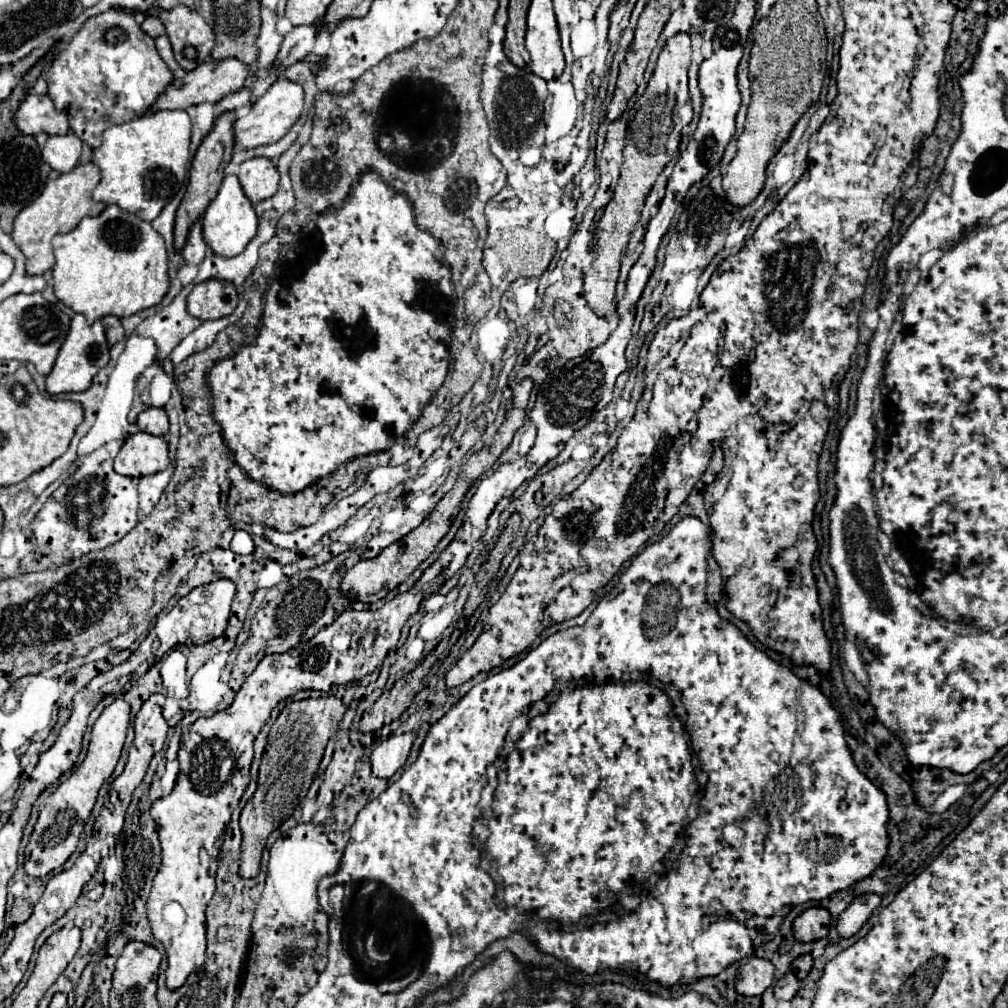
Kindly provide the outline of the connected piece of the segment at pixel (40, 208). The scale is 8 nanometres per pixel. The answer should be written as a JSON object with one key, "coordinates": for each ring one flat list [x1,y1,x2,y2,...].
{"coordinates":[[88,162,82,166,76,166,74,170,62,174,56,180,50,180,44,188,44,192,26,208,20,210,20,214,14,218,12,234,14,244,22,250,26,256,26,274,36,276,44,274,54,266,54,254,52,254,52,238,56,234,66,234,72,228,78,226,78,222,86,216,98,216,106,204,92,200,92,190,96,188,96,182,100,180,98,168]]}

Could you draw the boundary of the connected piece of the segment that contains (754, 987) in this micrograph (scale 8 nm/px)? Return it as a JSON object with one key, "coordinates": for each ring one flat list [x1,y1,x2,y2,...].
{"coordinates":[[752,956,736,976,736,990,744,996,762,994,774,980,774,964,766,958]]}

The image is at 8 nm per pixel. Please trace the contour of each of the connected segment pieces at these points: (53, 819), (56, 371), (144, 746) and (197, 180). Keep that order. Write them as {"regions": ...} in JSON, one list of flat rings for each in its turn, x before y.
{"regions":[[[116,698,110,706,104,708,104,712,94,722,90,748,88,748,88,754,86,754,84,762,72,772,72,776,66,782,62,782,56,788,54,794,50,794,40,804,38,822,36,822,34,832,30,836,30,842,24,850,24,856,26,856,24,870,30,876,44,878,48,872,52,872,56,868,62,868,62,864,76,850,80,832,84,830,84,824,88,822,90,812,94,808,96,794,98,794,100,786,104,784,104,780,110,778,110,774,114,772,114,768,118,764,120,750,124,746,128,726,130,726,130,704,122,698]],[[74,314,70,332,58,352,58,358,54,362,52,372,46,376,46,392,56,396,62,392,84,392,90,388,92,378,102,370,110,360,110,344,104,336,104,326,100,320,88,324,82,314]],[[152,694,144,704,142,708,138,710,138,714,134,716,134,742,132,742,132,748,130,748,130,756,128,756,128,762,126,762,126,768,124,772,112,782,112,790,118,792,118,800,128,806,130,804,130,794,136,790,136,786,142,782,142,778,146,776,146,770,148,770,148,764,152,760,152,756,156,752,162,750,164,746,164,740,166,740,166,734,168,734,168,722,164,720,162,716,162,704,164,704,164,696,162,694]],[[224,112,216,122,212,132,202,140,200,148,194,154,192,160,192,168,190,168,190,184,188,190,184,194,184,200,178,206,176,212,176,222,174,222,174,248,176,252,180,252,186,244,188,232,190,228,202,218,202,214,206,212,208,204,214,200,214,196,218,194,218,188,224,180,224,168,226,164,232,160,232,150,234,150,234,130,232,130,232,122,234,122,234,112]]]}

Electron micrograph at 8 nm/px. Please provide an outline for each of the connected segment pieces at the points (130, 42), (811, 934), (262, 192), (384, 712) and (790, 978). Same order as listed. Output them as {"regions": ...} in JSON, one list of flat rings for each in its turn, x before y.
{"regions":[[[112,8,84,22,82,30,68,44,64,44,58,56,52,60,52,66,44,72,44,80,48,82,48,96,52,98,54,106,70,112,70,126,74,134,92,148,98,148,106,128,140,118,154,104,160,92,164,92,164,88,174,80,174,74,158,56,154,40,142,32,140,24,136,24,134,14]],[[808,908,796,916,792,928,798,942,814,942,826,938,830,928,830,912,826,912,826,908]],[[252,158,240,164,238,180,246,198,252,204,258,204,266,198,272,198,278,190,278,170,272,160,268,158]],[[398,680,390,691,383,693,374,705,364,712,358,726,360,732,376,732,401,716,414,697,412,692,401,691,404,685,404,680]],[[784,974,780,980,774,984,774,996,778,1000,792,1000,800,988,800,980,794,974]]]}

